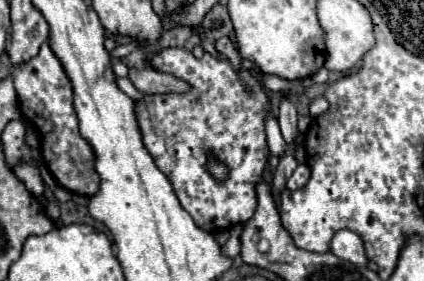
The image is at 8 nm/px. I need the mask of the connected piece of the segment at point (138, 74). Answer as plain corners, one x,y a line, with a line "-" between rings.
130,69
130,81
142,93
188,93
190,85
174,75
156,69

